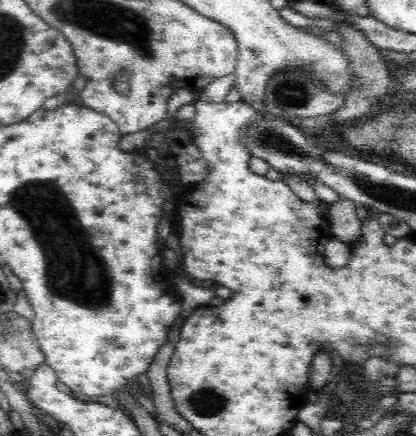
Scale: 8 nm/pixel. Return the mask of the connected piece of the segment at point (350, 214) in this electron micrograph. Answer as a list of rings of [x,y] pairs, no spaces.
[[[344,197],[328,207],[327,220],[330,222],[332,237],[349,244],[361,237],[361,221],[357,218],[357,205]]]

